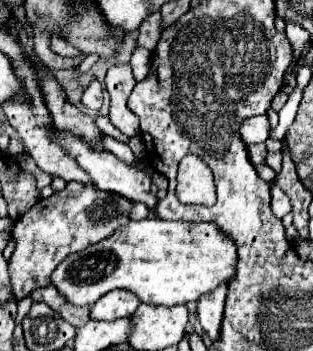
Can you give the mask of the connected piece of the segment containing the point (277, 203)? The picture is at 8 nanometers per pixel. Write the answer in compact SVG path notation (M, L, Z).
M273 184L273 186L271 186L271 212L273 212L277 218L283 218L289 210L291 210L289 198L283 194L281 188L277 188L277 186Z

